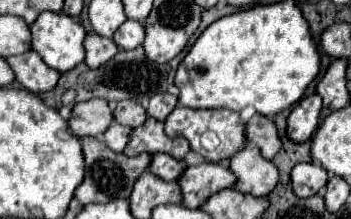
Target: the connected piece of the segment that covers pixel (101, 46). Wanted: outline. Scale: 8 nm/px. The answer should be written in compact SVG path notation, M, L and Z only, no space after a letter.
M89 33L85 37L85 65L89 69L99 69L101 65L105 65L109 59L115 57L117 53L117 47L113 45L111 39L105 39L105 37L97 37L95 33Z

